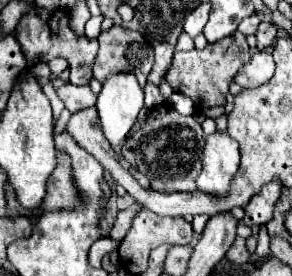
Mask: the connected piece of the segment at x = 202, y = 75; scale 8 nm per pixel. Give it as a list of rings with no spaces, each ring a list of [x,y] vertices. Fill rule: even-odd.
[[[233,32],[231,36],[227,36],[219,42],[207,44],[203,50],[177,52],[173,56],[173,64],[167,72],[167,80],[175,92],[189,96],[199,110],[211,108],[211,106],[225,106],[225,96],[229,92],[229,84],[233,82],[239,68],[249,62],[249,58],[251,58],[251,52],[249,52],[245,34]]]

